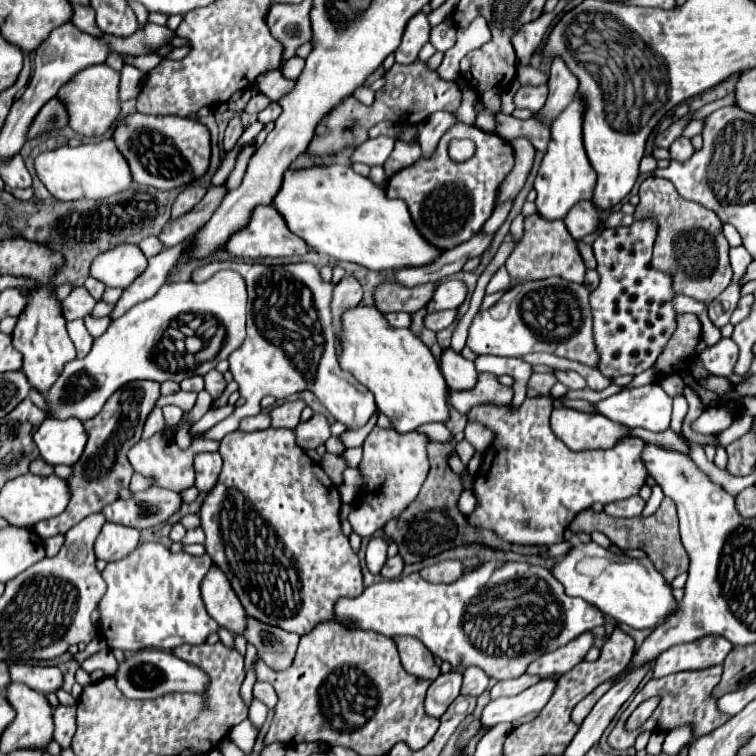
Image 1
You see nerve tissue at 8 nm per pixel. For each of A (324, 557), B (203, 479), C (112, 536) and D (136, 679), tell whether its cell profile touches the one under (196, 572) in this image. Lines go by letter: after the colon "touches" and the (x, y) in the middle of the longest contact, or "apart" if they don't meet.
A: touches (210, 557)
B: apart
C: touches (125, 556)
D: touches (149, 648)

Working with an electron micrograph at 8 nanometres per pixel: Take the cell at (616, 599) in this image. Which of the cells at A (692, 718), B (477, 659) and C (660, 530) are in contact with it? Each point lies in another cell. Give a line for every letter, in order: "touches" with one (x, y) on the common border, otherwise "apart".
A: apart
B: touches (576, 596)
C: touches (658, 570)

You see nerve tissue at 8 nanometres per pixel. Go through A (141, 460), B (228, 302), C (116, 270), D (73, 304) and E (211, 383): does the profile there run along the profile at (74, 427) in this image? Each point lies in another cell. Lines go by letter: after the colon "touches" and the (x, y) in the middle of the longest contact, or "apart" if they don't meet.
A: apart
B: touches (67, 418)
C: apart
D: apart
E: apart

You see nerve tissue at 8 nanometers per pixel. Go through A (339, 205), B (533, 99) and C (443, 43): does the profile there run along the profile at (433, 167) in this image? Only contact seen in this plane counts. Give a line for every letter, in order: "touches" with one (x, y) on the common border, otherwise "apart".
A: touches (413, 219)
B: apart
C: apart

